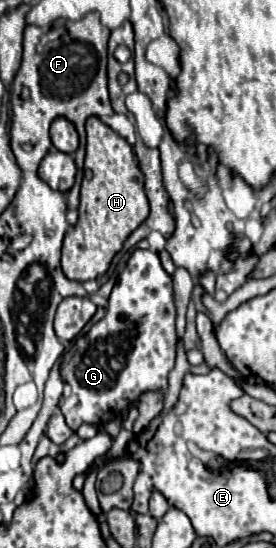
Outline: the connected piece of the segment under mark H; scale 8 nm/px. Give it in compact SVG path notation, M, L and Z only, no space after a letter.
M90 117L86 121L86 163L84 163L84 181L82 181L82 191L80 191L80 217L78 223L66 233L64 237L64 247L62 247L62 271L68 279L74 281L88 281L88 279L98 279L110 269L110 263L114 255L122 249L124 241L128 235L140 227L140 223L148 215L148 199L142 187L142 173L136 165L136 155L132 147L128 145L126 139L116 135L108 125L104 125L98 117Z

